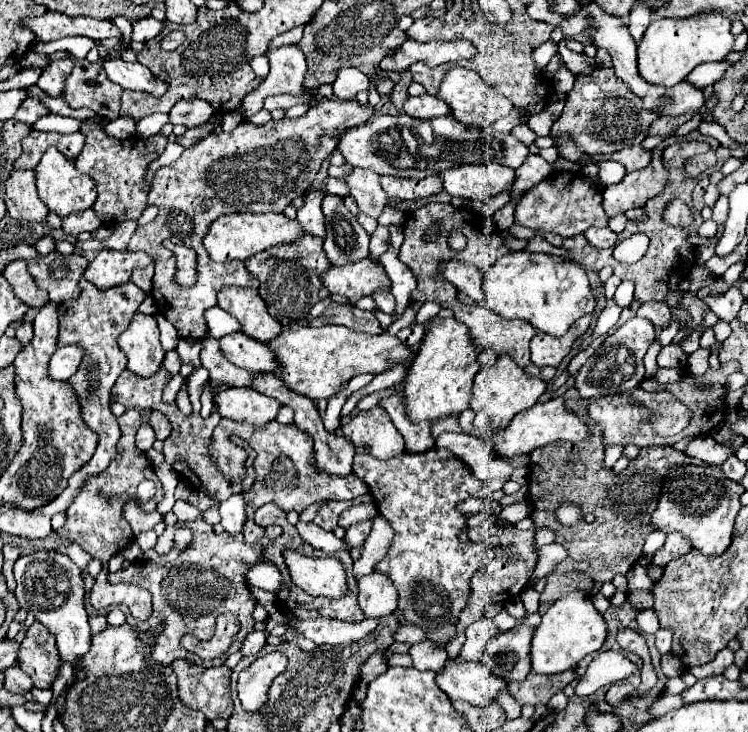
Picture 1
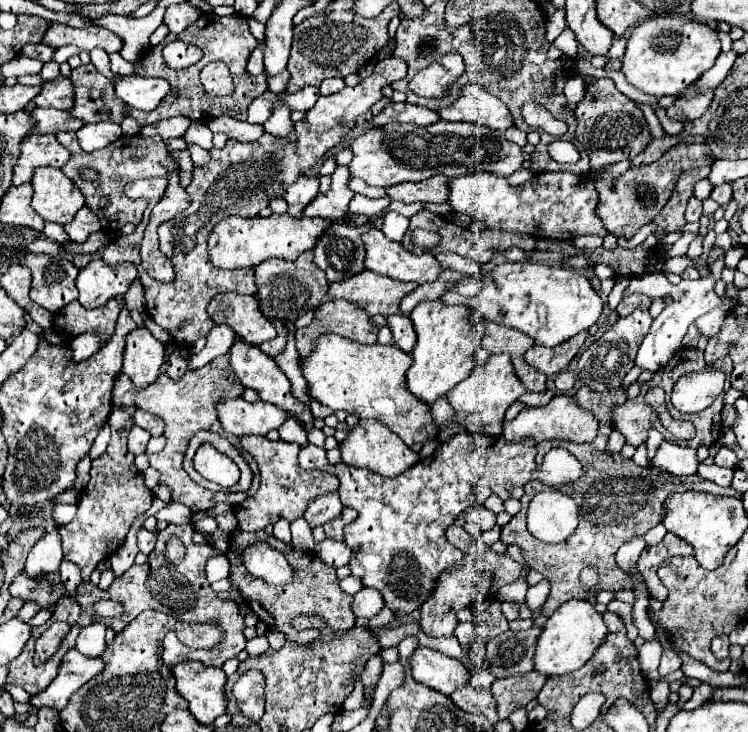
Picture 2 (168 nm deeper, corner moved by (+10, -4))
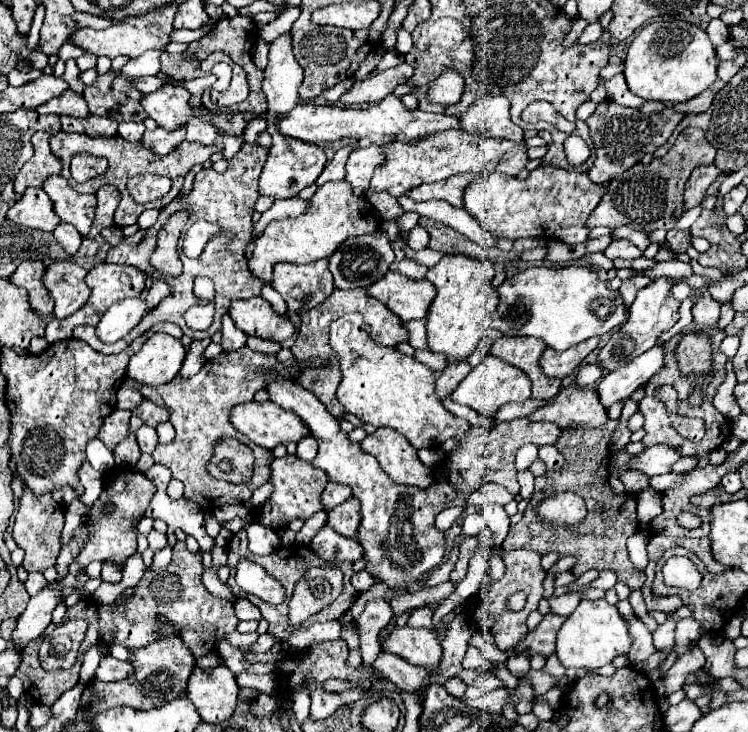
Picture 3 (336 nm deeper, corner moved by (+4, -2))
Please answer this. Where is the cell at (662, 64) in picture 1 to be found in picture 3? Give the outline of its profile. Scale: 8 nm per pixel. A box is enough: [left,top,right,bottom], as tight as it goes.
[624,22,716,102]

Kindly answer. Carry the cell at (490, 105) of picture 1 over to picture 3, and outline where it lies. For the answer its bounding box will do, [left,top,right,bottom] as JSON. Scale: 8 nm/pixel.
[458,96,524,142]

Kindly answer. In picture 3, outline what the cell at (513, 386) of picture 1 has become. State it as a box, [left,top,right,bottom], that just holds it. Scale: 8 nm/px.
[450,354,532,418]

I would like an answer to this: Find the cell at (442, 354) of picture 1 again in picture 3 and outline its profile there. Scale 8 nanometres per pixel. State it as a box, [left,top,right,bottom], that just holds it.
[426,256,498,362]

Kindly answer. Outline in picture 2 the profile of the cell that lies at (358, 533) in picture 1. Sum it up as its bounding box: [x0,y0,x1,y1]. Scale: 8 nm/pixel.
[314,538,350,568]

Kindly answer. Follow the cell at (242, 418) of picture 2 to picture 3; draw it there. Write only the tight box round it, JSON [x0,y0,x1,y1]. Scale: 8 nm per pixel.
[230,400,310,450]

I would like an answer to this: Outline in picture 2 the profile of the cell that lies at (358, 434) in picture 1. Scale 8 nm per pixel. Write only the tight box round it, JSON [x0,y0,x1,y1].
[340,420,420,478]

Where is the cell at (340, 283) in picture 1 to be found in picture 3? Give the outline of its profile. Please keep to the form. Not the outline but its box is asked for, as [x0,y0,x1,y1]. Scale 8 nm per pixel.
[366,272,434,320]

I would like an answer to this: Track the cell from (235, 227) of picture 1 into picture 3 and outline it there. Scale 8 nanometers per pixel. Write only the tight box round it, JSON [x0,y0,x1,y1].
[248,180,380,284]

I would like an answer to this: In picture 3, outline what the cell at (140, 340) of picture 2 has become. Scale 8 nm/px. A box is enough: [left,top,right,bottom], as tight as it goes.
[128,334,186,386]

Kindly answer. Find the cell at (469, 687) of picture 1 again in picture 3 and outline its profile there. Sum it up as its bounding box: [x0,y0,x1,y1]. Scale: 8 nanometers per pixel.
[384,626,442,674]

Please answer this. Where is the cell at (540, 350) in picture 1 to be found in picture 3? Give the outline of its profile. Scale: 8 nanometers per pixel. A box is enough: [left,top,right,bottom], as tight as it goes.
[540,338,600,380]

